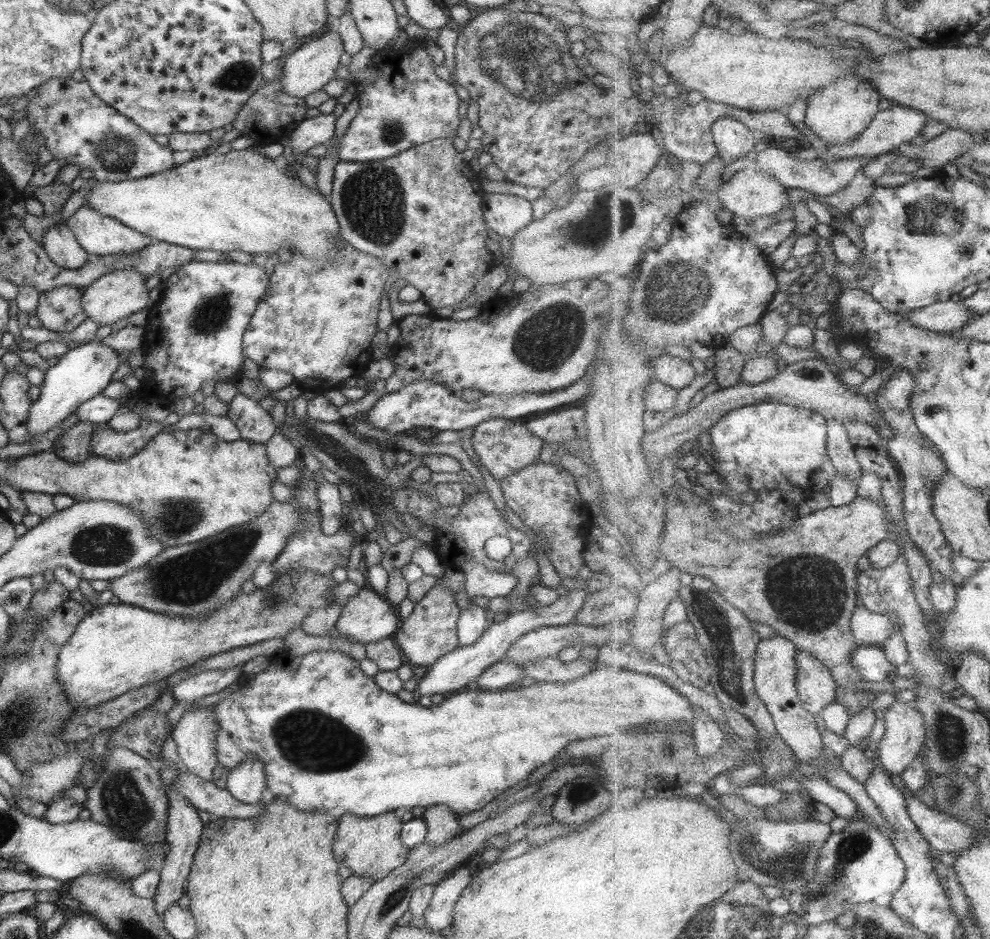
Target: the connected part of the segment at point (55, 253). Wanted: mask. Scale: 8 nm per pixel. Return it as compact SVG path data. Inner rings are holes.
M63 223L49 228L43 233L42 244L39 244L46 255L64 269L81 268L88 260L88 254L73 238L73 233Z

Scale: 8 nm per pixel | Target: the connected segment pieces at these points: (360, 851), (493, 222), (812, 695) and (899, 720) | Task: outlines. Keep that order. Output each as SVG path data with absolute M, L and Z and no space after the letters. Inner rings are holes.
M389 811L371 817L341 814L341 817L337 818L336 834L331 844L338 866L350 868L353 875L370 878L372 882L378 881L400 867L407 859L408 850L400 841L402 823L399 816L399 811Z
M483 193L481 195L481 212L486 229L493 237L511 240L513 234L521 231L532 222L530 202L515 195L504 193Z
M800 650L796 661L799 664L797 686L801 705L813 715L820 716L823 708L836 703L837 689L839 691L841 686L823 661L809 652Z
M913 702L895 703L885 712L885 733L877 748L877 761L882 763L883 768L893 774L893 778L900 780L902 772L909 768L914 758L920 755L924 750L924 738L926 728L923 713L919 713Z

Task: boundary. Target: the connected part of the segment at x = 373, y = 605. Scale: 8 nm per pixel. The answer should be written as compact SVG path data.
M368 587L361 588L341 607L335 631L355 643L373 643L388 637L399 628L397 607L381 601Z

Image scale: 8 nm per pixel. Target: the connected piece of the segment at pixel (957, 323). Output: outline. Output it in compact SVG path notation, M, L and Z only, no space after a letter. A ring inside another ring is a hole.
M962 300L953 302L937 301L936 303L922 306L921 308L910 308L909 312L899 312L904 319L919 328L939 331L942 333L958 330L974 318L974 312L965 306Z

